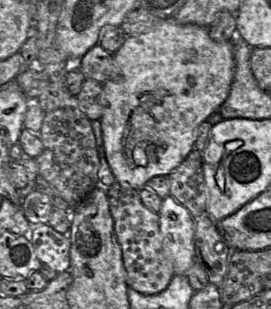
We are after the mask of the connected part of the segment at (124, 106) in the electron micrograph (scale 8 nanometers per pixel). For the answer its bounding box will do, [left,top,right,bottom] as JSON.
[100,18,235,190]

